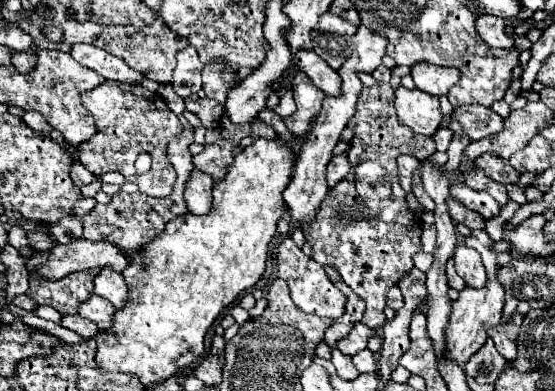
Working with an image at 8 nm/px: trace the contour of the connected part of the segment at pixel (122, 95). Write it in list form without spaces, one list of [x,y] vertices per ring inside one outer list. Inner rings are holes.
[[[105,81],[99,87],[83,93],[83,107],[95,117],[97,133],[83,145],[79,145],[79,161],[97,177],[117,171],[127,181],[137,183],[141,193],[151,197],[167,197],[173,191],[175,169],[167,159],[167,143],[181,133],[181,123],[175,113],[169,111],[167,103],[159,93],[151,93],[141,85],[131,83],[111,83]],[[139,153],[149,153],[153,159],[149,173],[135,171],[135,157]]]

